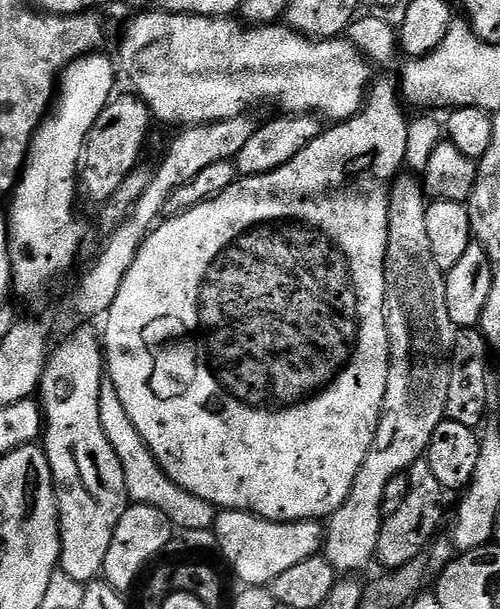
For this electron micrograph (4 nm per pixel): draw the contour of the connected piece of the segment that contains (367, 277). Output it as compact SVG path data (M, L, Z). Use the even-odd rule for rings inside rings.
M377 83L373 84L370 97L378 105L378 111L365 112L358 118L331 126L334 127L331 131L329 128L318 138L313 139L292 162L276 169L273 175L263 178L261 180L263 191L255 199L250 195L245 195L242 191L234 189L223 191L221 194L215 195L213 199L207 199L200 206L194 207L191 211L167 218L161 225L155 226L138 251L132 269L128 269L128 273L124 277L116 301L110 306L110 310L105 316L107 319L106 339L104 335L104 367L108 372L108 382L116 389L116 393L120 393L120 401L124 401L124 409L128 409L128 417L132 417L132 425L136 425L140 437L146 442L148 449L156 457L156 461L164 469L166 476L173 483L177 483L187 495L193 495L195 499L200 499L215 509L246 511L260 519L287 525L303 521L325 520L327 517L335 515L346 504L356 477L360 473L368 453L374 448L378 422L381 421L386 406L386 390L390 376L390 338L386 320L386 254L388 253L388 231L390 229L390 189L394 180L403 170L408 149L408 133L410 132L410 123L408 118L406 119L405 113L402 112L404 103L400 98L399 88L395 84L393 87L390 83Z

